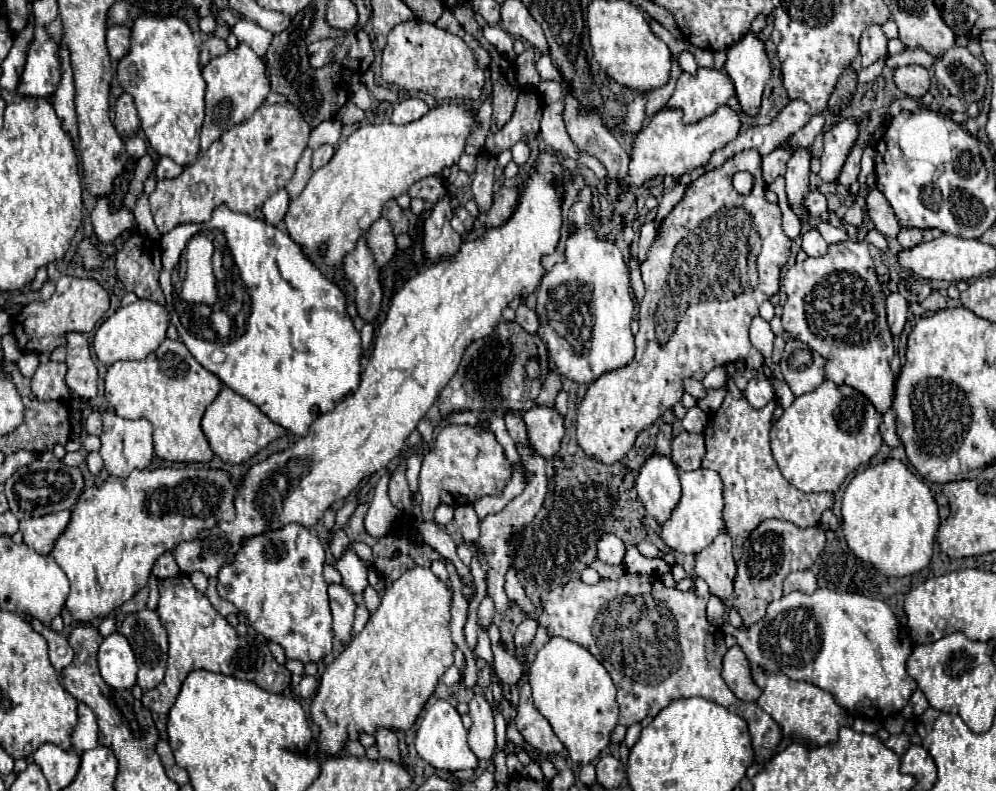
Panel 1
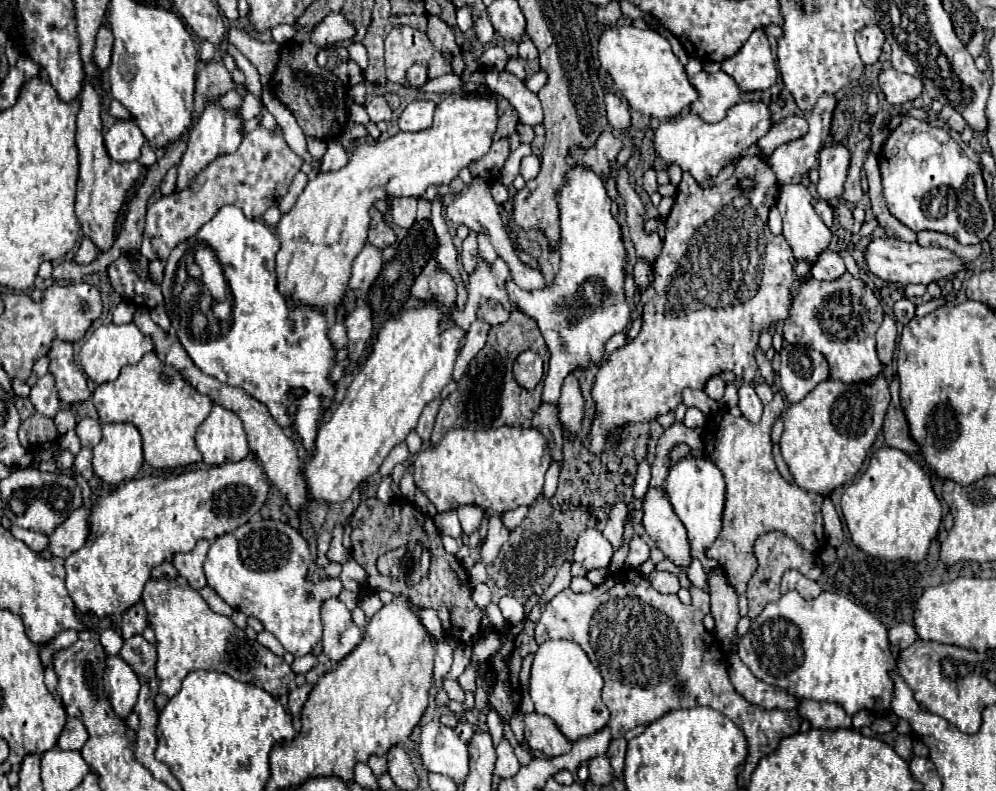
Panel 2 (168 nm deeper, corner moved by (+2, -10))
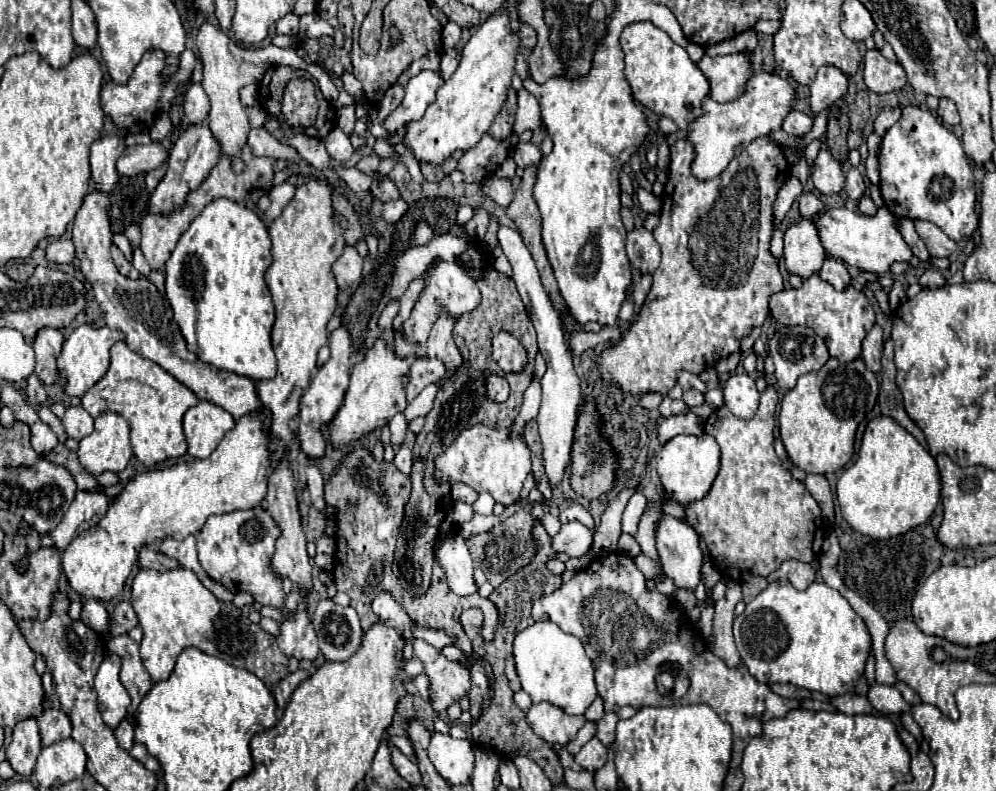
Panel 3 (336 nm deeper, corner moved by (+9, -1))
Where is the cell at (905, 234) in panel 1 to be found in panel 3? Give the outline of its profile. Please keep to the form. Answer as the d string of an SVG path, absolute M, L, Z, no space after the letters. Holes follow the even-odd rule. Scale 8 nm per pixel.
M915 221L917 235L925 241L931 257L949 257L955 251L955 241L949 239L935 223L931 221Z

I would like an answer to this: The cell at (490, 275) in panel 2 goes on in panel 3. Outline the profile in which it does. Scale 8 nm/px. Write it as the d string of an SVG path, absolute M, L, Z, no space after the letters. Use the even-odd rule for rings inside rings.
M415 359L409 367L411 379L407 385L407 401L411 403L423 387L435 383L437 379L441 379L445 375L445 367L439 359Z

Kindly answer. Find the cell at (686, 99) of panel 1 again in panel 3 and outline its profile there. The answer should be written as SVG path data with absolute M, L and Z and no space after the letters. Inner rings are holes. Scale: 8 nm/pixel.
M747 53L717 57L705 55L699 61L699 67L711 83L711 97L719 103L733 101L747 91L751 79L751 57Z

